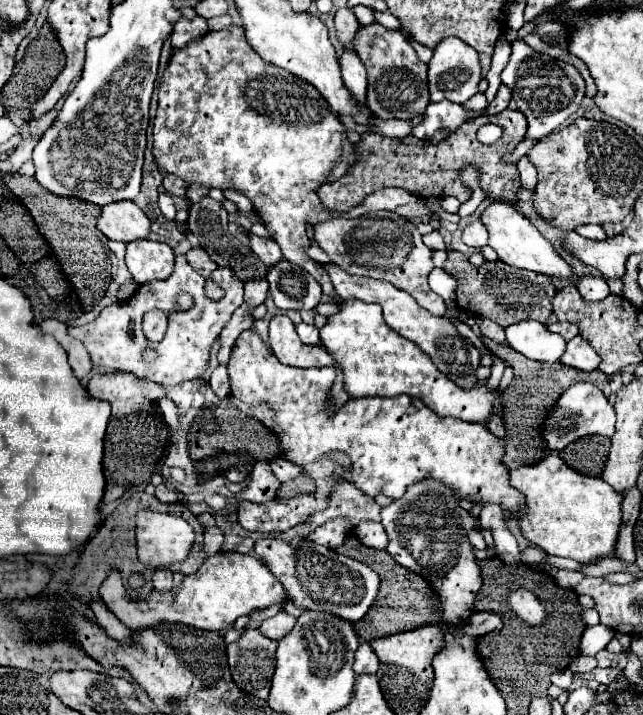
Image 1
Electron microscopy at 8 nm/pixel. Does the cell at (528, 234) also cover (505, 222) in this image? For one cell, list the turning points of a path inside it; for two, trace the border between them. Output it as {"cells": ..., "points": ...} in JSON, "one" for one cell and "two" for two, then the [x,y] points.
{"cells":"one","points":[[518,224]]}

